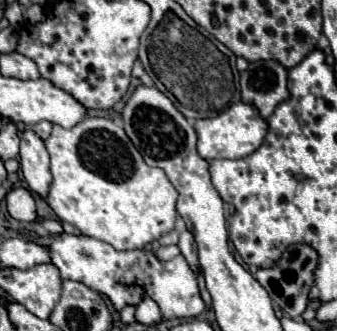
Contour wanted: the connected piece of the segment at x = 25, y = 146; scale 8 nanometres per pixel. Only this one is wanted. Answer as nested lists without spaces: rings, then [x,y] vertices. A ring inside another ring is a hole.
[[[29,128],[21,134],[21,172],[23,178],[29,184],[31,192],[37,192],[39,196],[47,196],[49,184],[51,184],[51,172],[49,172],[49,152],[45,148],[45,142]]]

